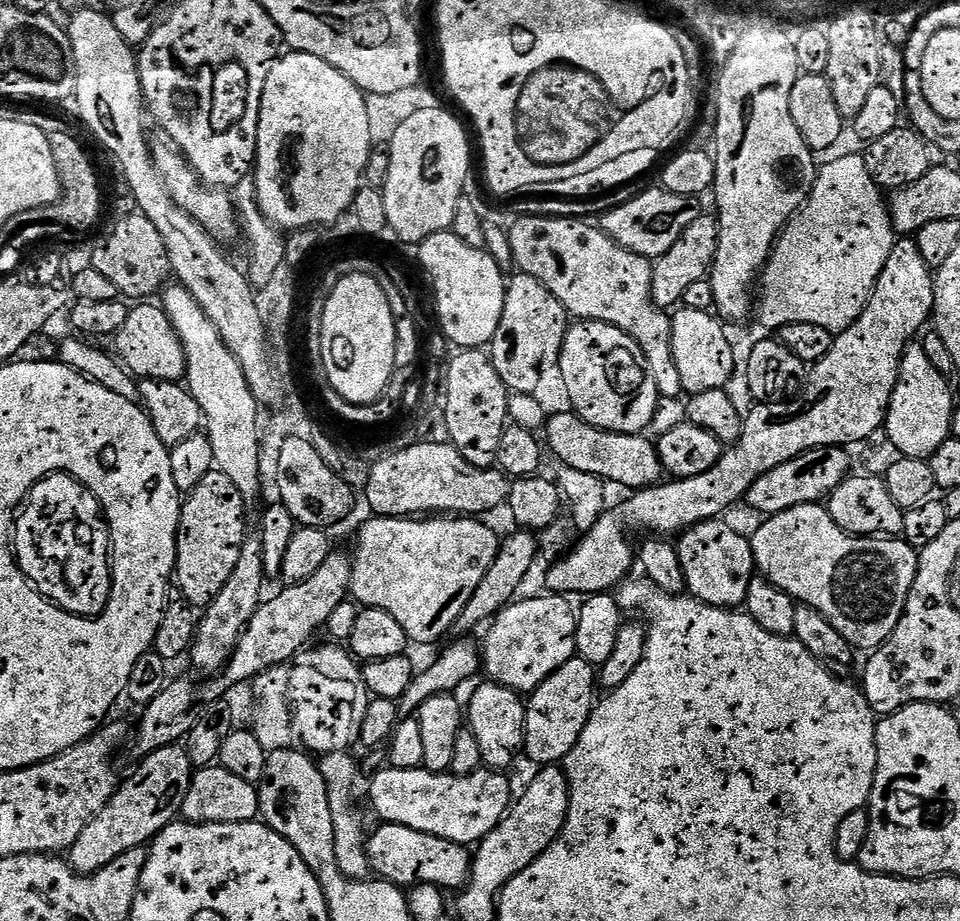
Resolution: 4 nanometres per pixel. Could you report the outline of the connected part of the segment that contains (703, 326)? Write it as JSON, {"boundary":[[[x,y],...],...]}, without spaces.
{"boundary":[[[685,306],[677,307],[671,318],[674,366],[678,366],[678,378],[682,378],[684,392],[691,397],[708,390],[727,389],[736,372],[736,352],[724,329],[725,321],[711,311]]]}

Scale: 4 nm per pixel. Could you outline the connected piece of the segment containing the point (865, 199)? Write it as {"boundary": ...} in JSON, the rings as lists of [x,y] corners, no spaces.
{"boundary":[[[863,155],[840,156],[830,161],[817,171],[807,202],[788,221],[788,227],[780,233],[776,247],[772,249],[772,256],[758,284],[755,319],[760,319],[762,327],[773,330],[785,328],[787,324],[810,322],[810,326],[822,326],[822,330],[830,330],[834,334],[846,331],[862,314],[897,239],[885,193],[876,185],[874,178],[870,178]]]}

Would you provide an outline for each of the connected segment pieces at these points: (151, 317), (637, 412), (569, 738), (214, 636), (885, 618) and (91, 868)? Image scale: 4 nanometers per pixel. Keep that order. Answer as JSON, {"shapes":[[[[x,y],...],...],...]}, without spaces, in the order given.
{"shapes":[[[[140,302],[133,305],[122,329],[112,338],[117,357],[126,370],[137,379],[164,380],[172,383],[181,381],[187,375],[185,350],[173,327],[172,320],[161,305]]],[[[582,320],[569,327],[560,355],[559,372],[572,403],[569,404],[571,411],[590,426],[607,432],[643,433],[648,430],[644,428],[651,426],[656,407],[662,404],[656,379],[638,342],[606,322]]],[[[575,656],[529,695],[525,705],[527,716],[523,751],[530,760],[541,767],[549,767],[561,763],[568,756],[581,737],[582,730],[589,725],[589,715],[596,704],[594,686],[597,682],[595,665]]],[[[259,538],[245,539],[234,571],[231,572],[230,578],[226,578],[226,586],[218,590],[218,598],[214,598],[199,617],[196,639],[193,640],[190,649],[192,664],[198,671],[216,674],[228,665],[236,649],[236,643],[244,633],[244,627],[260,609],[262,597],[265,595],[264,584],[266,585],[266,577],[262,566],[262,542]]],[[[823,503],[794,506],[790,510],[780,512],[777,516],[767,517],[763,522],[765,524],[758,525],[756,533],[751,533],[750,536],[752,553],[756,559],[756,572],[763,579],[768,580],[774,586],[778,586],[778,590],[790,594],[797,604],[805,604],[814,610],[818,610],[818,614],[822,614],[826,618],[826,622],[830,622],[830,626],[834,626],[834,630],[838,630],[838,634],[842,634],[842,638],[846,638],[846,642],[852,644],[853,649],[868,648],[867,650],[875,650],[882,647],[890,638],[890,634],[894,634],[894,626],[898,626],[898,622],[906,610],[906,602],[910,598],[910,590],[914,586],[914,578],[918,574],[918,566],[920,565],[919,551],[912,548],[903,538],[851,536],[846,530],[842,530],[836,525],[834,518],[829,514]]],[[[171,744],[154,750],[139,762],[132,776],[125,780],[123,777],[110,802],[92,817],[82,834],[78,834],[74,846],[68,849],[66,859],[75,872],[97,872],[110,866],[114,858],[126,854],[126,850],[151,845],[153,838],[181,815],[194,775],[187,747]]]]}

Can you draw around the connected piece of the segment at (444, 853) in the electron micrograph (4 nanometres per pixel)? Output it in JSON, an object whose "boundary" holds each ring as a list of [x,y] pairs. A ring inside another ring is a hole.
{"boundary":[[[381,823],[380,828],[371,829],[366,840],[366,851],[370,858],[372,872],[381,880],[389,880],[392,884],[415,886],[417,884],[434,884],[441,890],[448,888],[463,889],[472,870],[473,853],[465,845],[450,842],[446,838],[438,838],[434,834],[422,834],[422,830],[410,830],[410,826]]]}

